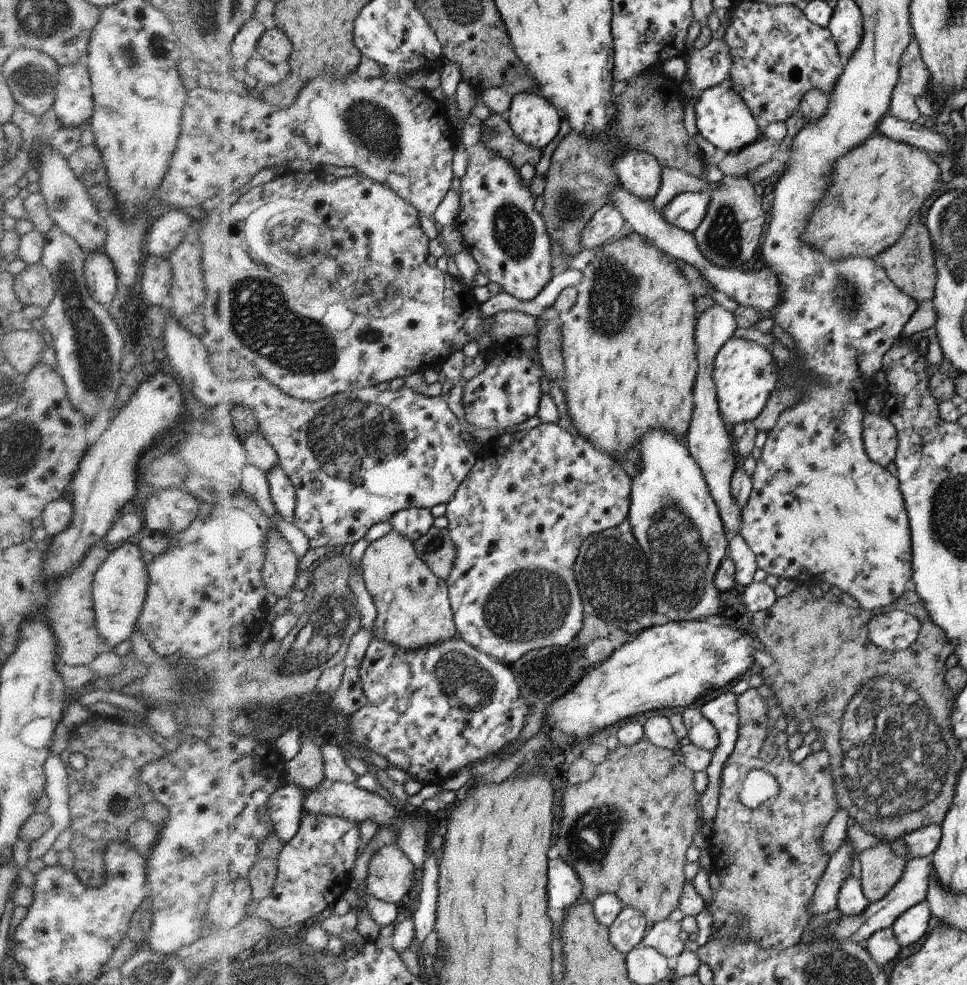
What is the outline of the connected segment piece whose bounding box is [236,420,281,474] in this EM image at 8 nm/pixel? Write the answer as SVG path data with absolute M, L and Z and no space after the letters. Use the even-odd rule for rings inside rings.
M242 420L236 423L240 426L240 431L244 439L249 455L249 464L262 468L266 474L270 474L280 463L280 454L273 444L266 438L259 425Z

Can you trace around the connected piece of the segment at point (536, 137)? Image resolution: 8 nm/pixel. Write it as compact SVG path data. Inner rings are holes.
M530 92L516 94L505 117L520 141L540 150L544 150L560 130L560 116L555 106Z

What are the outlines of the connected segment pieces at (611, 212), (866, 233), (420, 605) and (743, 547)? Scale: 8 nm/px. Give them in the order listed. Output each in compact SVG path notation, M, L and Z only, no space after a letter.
M607 204L592 216L591 223L587 224L582 233L583 250L596 250L612 239L615 239L625 229L626 223L622 214Z
M877 132L850 155L840 159L832 186L828 188L827 196L820 204L819 210L815 212L803 236L804 244L810 244L812 248L824 252L828 260L840 260L848 256L866 256L875 259L903 237L903 233L913 223L914 214L930 198L938 178L940 178L938 166L930 160L926 152Z
M396 530L390 531L385 537L371 543L363 560L363 570L368 590L376 600L378 608L378 620L373 631L375 638L396 644L396 648L400 646L404 650L420 650L444 644L446 640L460 636L448 582L440 578L420 557L415 542Z
M739 533L730 540L728 554L735 566L735 584L748 587L753 583L758 568L758 558Z

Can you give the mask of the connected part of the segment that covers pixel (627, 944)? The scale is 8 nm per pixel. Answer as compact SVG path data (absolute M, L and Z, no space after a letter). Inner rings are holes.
M623 906L609 927L612 945L624 954L630 952L644 939L648 926L650 923L640 910Z

